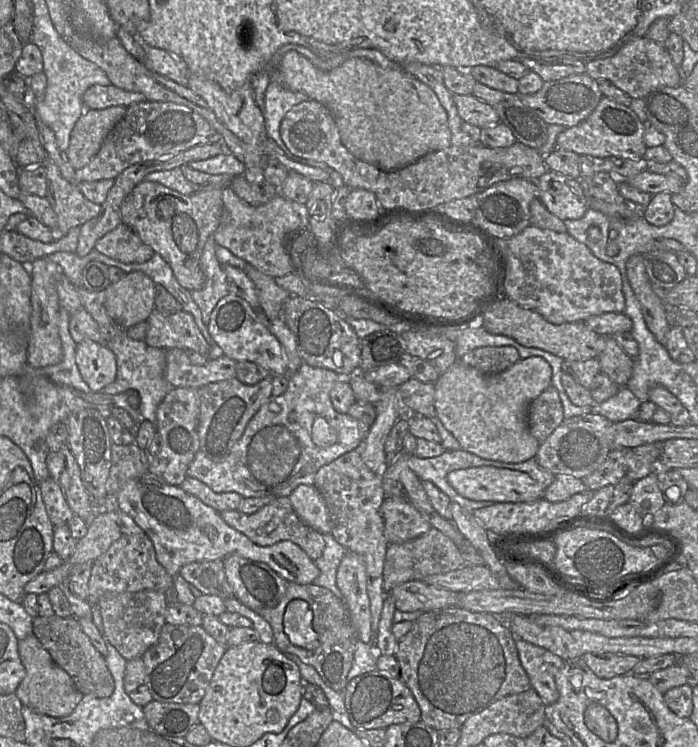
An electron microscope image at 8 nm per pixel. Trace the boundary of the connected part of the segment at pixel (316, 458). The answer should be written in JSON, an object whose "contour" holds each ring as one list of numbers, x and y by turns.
{"contour":[[302,363,294,373,289,373,287,390,279,396,271,396,248,422,241,438,223,459,214,461,198,451,188,468,188,476,200,480,216,493,236,492,243,498,273,496,289,497,301,484,314,485,318,470,343,454,357,448,369,432,371,425,337,412,332,405,330,392,338,381,346,381,350,375,312,367]]}

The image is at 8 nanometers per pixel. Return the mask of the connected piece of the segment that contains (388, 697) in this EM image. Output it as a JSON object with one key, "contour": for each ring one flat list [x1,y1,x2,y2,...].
{"contour":[[373,670,348,681,344,691,345,707,352,724,364,729,386,729,394,724,414,724,420,721,421,711,406,684,388,672]]}

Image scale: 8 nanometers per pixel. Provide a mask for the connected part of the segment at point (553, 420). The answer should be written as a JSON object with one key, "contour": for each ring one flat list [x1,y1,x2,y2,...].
{"contour":[[550,385,529,405,528,428,539,443,544,442,563,422,564,411,558,391]]}

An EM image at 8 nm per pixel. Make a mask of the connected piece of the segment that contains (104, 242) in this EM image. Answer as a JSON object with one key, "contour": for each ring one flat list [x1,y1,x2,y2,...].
{"contour":[[122,223,100,238,94,250,123,263,144,263,155,253,133,230]]}

